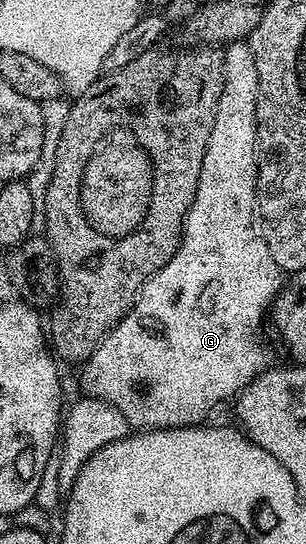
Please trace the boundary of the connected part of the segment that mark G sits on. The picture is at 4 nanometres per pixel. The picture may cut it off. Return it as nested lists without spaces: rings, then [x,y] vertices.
[[[247,42],[227,44],[223,48],[224,52],[224,84],[222,85],[222,97],[218,101],[218,109],[214,117],[214,129],[210,129],[210,141],[206,145],[206,157],[202,157],[202,173],[198,181],[196,196],[192,202],[192,208],[184,218],[184,234],[180,240],[180,247],[158,269],[153,275],[140,286],[140,291],[136,295],[136,300],[132,302],[130,308],[123,317],[119,319],[115,327],[105,335],[103,341],[99,343],[92,353],[92,358],[87,360],[84,371],[84,391],[85,396],[93,399],[100,399],[104,403],[116,407],[128,418],[129,424],[136,429],[155,429],[157,427],[187,427],[201,422],[200,419],[207,411],[215,409],[219,403],[235,400],[240,392],[267,371],[270,366],[268,351],[260,344],[259,323],[265,322],[270,308],[276,302],[276,296],[280,294],[280,288],[286,282],[285,272],[270,257],[270,249],[266,245],[264,236],[254,226],[254,208],[258,203],[258,192],[256,189],[256,102],[258,101],[258,65],[254,65],[254,53],[248,48]]]

